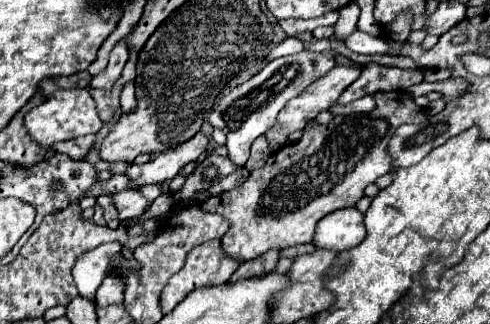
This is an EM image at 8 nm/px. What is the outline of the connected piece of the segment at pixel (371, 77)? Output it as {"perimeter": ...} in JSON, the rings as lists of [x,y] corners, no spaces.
{"perimeter":[[[368,63],[362,69],[362,75],[338,97],[338,103],[352,103],[364,95],[372,95],[376,91],[396,91],[408,89],[410,85],[422,83],[424,75],[420,69],[400,69],[386,67],[380,63]]]}

